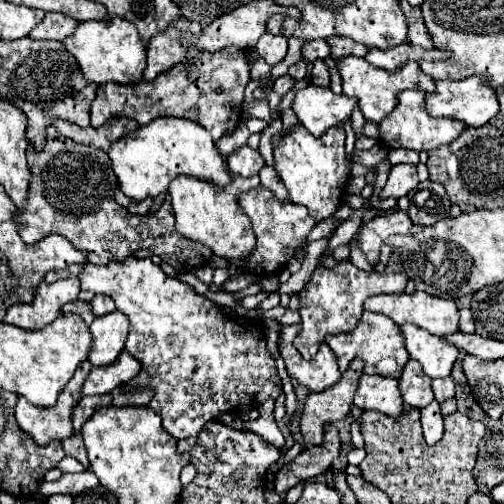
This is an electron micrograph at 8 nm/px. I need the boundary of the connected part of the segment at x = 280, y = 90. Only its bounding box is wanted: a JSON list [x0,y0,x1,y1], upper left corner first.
[273,75,295,95]

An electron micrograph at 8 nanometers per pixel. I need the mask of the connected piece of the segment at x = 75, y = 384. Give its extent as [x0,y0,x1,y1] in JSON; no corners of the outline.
[15,361,91,445]

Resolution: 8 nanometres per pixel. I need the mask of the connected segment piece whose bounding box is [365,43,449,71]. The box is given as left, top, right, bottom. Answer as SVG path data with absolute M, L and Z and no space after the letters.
M401 43L397 47L389 47L387 51L373 47L365 55L367 63L371 63L371 65L375 65L379 69L387 69L387 71L395 71L397 67L401 67L403 63L407 63L407 59L411 59L411 61L419 61L419 59L441 61L441 59L449 59L449 51L423 49L423 47L417 47L417 45Z

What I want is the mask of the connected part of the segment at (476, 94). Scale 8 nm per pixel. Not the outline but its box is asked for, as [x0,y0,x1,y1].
[425,77,499,127]

